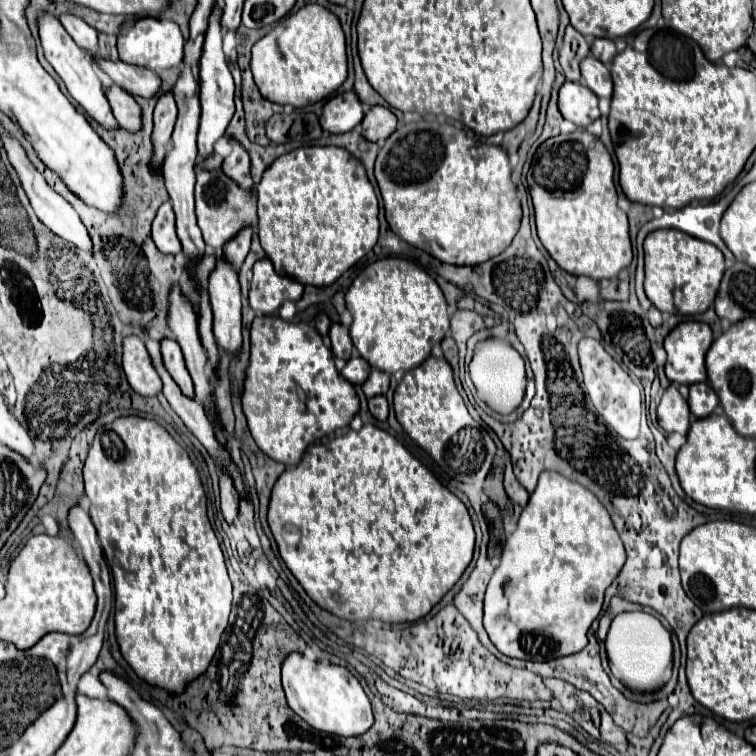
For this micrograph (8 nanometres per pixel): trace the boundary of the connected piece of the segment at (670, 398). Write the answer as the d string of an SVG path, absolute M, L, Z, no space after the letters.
M671 385L663 393L663 399L657 407L657 419L659 419L659 425L667 433L675 431L675 433L687 435L687 431L689 431L689 405L687 405L687 399L681 397L681 393L675 385Z

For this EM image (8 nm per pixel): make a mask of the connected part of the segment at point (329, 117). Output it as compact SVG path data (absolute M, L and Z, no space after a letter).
M347 91L327 101L321 115L321 127L329 133L347 133L355 129L363 121L363 117L365 113L359 97L355 95L355 91Z

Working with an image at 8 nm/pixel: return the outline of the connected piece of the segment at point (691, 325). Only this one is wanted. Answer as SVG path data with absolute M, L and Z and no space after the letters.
M701 321L679 323L665 339L667 363L665 375L675 383L703 383L707 381L705 353L713 341L711 327Z

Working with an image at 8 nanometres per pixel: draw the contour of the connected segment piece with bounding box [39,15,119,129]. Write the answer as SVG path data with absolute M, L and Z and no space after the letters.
M41 15L39 17L39 37L41 37L41 45L45 51L47 61L53 65L53 69L57 71L57 75L63 79L69 95L89 113L89 117L93 117L101 127L105 129L119 129L119 123L115 123L115 117L111 115L111 105L107 103L105 97L105 89L101 79L97 77L95 67L91 65L91 61L85 57L85 53L75 45L75 41L71 39L71 35L67 35L67 31L63 29L63 25L59 23L59 19L51 17L51 15Z

